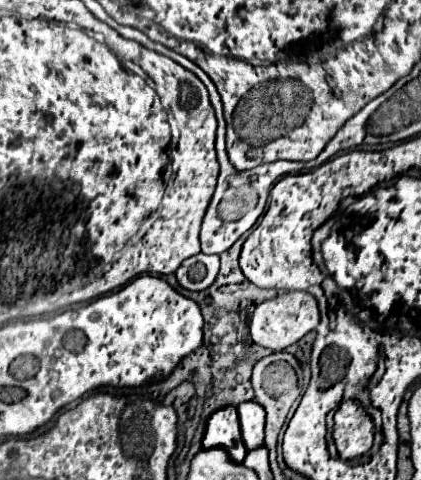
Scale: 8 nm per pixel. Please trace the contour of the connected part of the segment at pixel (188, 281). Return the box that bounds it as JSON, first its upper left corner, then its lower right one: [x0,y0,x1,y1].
[175,253,219,291]

